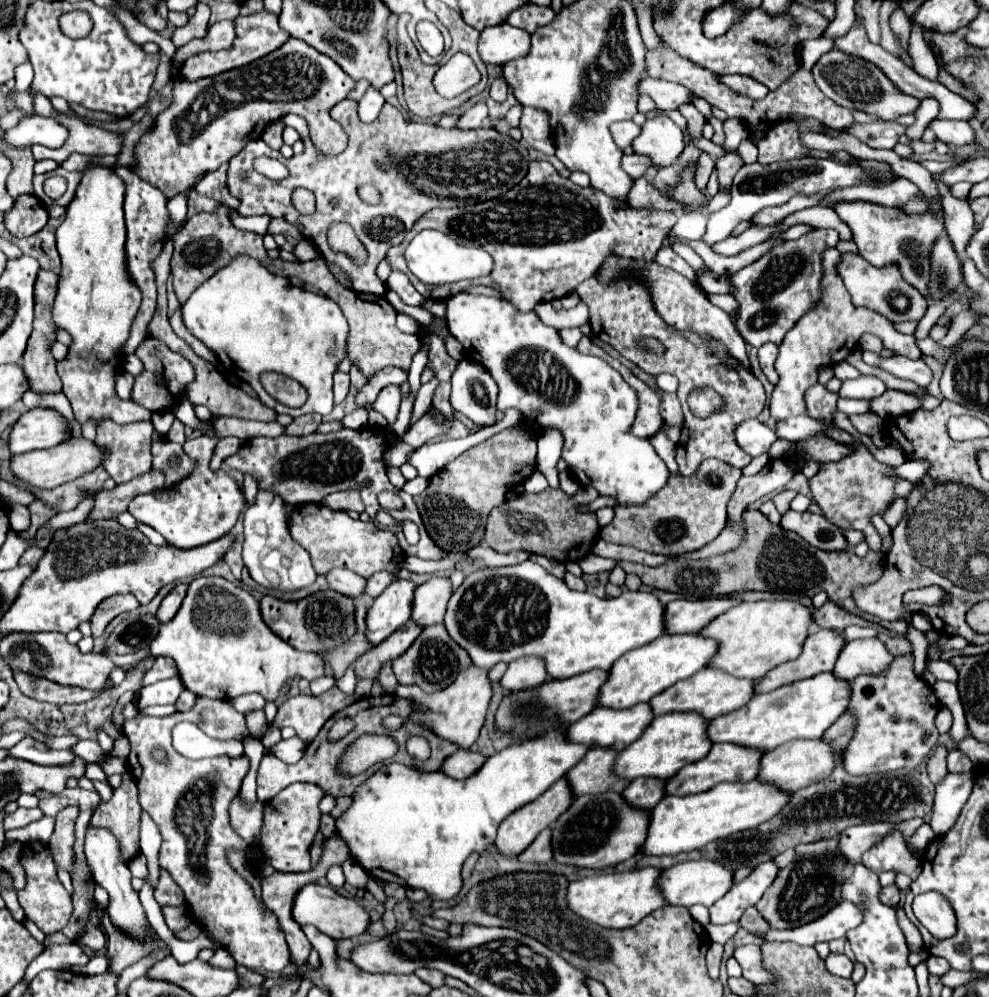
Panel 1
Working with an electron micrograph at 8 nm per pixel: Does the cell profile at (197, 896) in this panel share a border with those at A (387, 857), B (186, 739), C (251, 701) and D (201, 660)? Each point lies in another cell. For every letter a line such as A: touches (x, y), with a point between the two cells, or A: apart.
A: apart
B: touches (208, 736)
C: touches (235, 708)
D: touches (213, 698)

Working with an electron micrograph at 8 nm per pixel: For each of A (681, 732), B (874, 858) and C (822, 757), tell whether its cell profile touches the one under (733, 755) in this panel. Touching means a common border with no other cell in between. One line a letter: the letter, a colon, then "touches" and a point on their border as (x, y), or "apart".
A: touches (693, 762)
B: apart
C: touches (758, 765)

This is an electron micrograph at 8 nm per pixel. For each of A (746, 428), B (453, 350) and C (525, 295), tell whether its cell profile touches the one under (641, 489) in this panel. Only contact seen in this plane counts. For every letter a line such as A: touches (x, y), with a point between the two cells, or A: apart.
A: apart
B: touches (459, 343)
C: touches (514, 307)

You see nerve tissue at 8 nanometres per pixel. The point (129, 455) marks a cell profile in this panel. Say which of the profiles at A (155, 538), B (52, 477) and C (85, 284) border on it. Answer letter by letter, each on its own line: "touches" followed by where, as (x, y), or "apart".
A: apart
B: touches (104, 448)
C: touches (122, 423)

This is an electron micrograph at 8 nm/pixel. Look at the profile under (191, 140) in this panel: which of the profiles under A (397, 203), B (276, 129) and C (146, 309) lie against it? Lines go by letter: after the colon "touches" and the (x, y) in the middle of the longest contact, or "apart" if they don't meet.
A: touches (309, 132)
B: touches (266, 125)
C: touches (150, 183)

